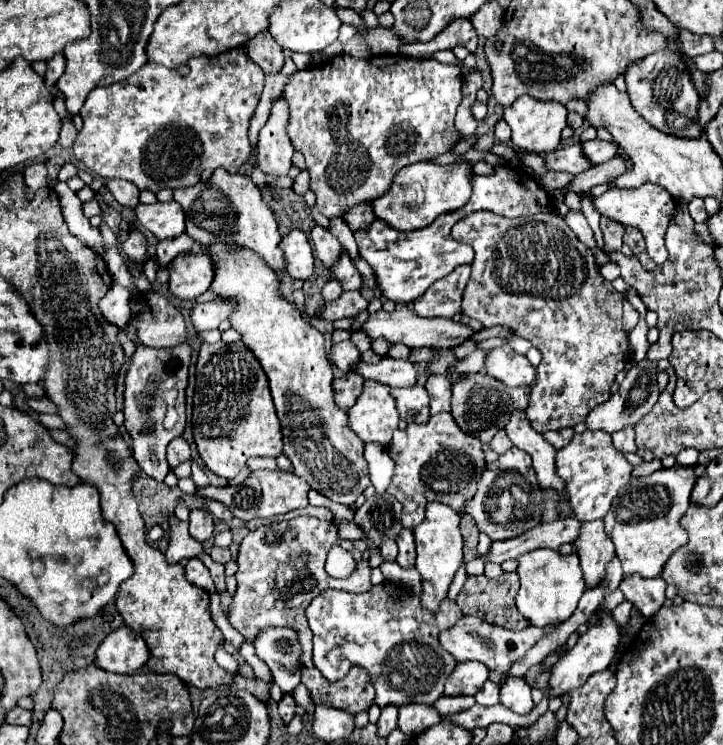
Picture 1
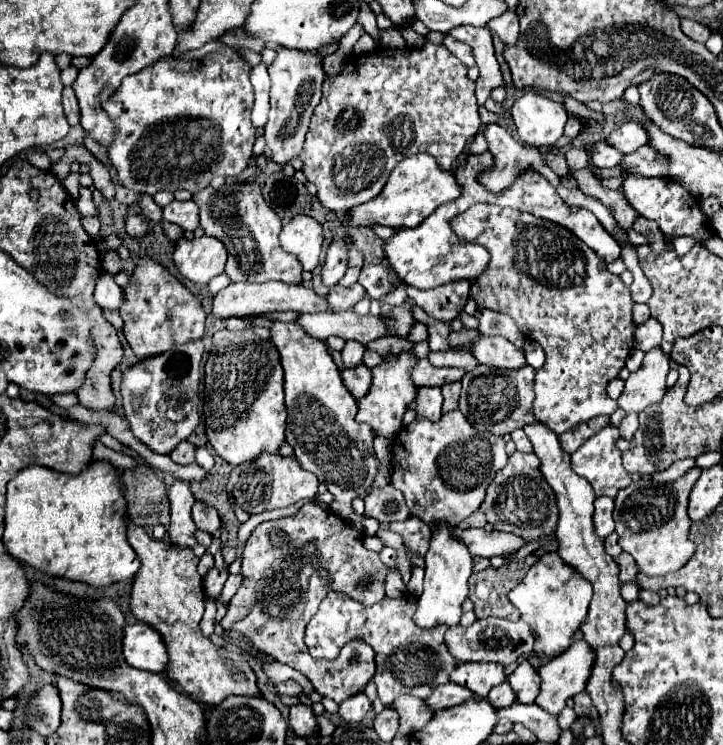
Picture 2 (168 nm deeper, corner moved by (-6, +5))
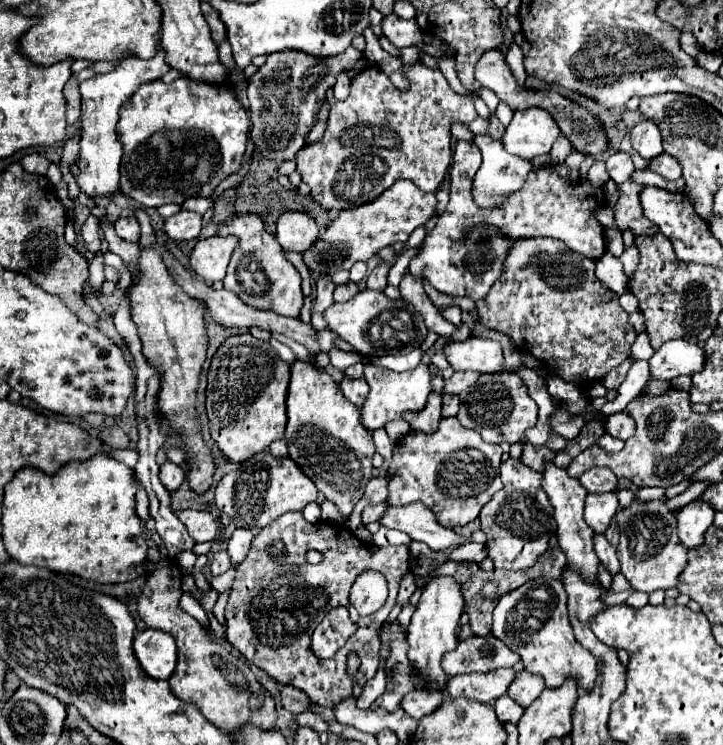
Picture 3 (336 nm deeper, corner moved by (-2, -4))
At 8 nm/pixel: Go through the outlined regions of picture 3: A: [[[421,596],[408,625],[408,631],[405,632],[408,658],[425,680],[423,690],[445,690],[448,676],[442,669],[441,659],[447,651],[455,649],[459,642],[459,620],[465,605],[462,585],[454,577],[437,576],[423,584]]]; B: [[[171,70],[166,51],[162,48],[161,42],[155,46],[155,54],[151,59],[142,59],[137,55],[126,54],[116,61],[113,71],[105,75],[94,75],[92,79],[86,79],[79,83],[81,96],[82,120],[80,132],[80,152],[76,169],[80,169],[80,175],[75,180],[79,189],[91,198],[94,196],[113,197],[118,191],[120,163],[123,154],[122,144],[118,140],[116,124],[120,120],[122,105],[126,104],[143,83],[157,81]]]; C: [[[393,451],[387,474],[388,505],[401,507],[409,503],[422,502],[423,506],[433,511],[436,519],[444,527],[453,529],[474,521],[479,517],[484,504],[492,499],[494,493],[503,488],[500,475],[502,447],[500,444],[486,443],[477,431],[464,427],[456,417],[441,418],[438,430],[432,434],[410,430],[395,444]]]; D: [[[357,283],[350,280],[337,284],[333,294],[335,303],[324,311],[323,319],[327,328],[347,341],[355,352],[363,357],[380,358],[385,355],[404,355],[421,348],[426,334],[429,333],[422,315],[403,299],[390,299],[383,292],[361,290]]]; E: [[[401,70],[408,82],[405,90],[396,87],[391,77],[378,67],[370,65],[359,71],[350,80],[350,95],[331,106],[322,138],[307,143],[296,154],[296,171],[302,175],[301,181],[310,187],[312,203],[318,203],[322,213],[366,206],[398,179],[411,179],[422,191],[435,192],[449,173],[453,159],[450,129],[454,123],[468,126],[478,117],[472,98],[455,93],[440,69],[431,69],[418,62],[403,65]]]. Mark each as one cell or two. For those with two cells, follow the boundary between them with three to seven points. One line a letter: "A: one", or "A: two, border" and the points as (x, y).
A: one
B: one
C: one
D: two, border (360, 289), (348, 301), (335, 303)
E: one

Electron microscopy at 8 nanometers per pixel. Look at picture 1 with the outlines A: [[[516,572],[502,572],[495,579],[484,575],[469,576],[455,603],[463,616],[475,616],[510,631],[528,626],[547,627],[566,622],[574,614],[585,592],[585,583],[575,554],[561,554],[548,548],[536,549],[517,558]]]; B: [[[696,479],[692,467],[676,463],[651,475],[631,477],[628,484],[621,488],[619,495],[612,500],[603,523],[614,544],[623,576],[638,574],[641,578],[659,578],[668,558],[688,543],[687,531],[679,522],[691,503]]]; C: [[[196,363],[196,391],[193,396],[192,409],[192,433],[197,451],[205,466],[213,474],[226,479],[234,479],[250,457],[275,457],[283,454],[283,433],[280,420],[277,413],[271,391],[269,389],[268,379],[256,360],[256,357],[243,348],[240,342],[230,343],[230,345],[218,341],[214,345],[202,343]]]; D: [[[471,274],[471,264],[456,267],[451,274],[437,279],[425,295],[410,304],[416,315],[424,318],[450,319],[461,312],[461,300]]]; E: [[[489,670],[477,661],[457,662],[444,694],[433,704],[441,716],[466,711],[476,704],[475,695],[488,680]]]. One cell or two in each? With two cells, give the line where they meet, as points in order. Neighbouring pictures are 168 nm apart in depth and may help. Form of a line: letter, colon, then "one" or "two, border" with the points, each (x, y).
A: two, border (515, 572), (518, 576), (518, 589), (514, 597), (514, 604), (516, 609), (531, 625)
B: one
C: one
D: one
E: two, border (443, 695), (464, 694), (474, 696)

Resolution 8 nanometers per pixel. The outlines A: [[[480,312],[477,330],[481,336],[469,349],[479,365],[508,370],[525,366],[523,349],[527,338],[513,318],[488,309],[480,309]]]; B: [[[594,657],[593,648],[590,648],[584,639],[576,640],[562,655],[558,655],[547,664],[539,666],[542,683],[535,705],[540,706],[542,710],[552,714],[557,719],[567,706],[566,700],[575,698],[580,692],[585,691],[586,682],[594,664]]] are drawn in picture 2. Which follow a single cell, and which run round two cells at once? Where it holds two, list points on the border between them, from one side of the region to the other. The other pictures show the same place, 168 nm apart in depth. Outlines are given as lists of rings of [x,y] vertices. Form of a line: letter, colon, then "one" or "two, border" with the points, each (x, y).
A: two, border (481, 335), (502, 335), (522, 350)
B: one

